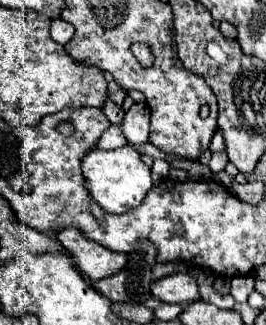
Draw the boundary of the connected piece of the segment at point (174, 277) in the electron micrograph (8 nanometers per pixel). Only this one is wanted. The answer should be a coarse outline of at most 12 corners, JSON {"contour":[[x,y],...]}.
{"contour":[[170,274],[152,284],[152,294],[168,304],[200,300],[188,274]]}

